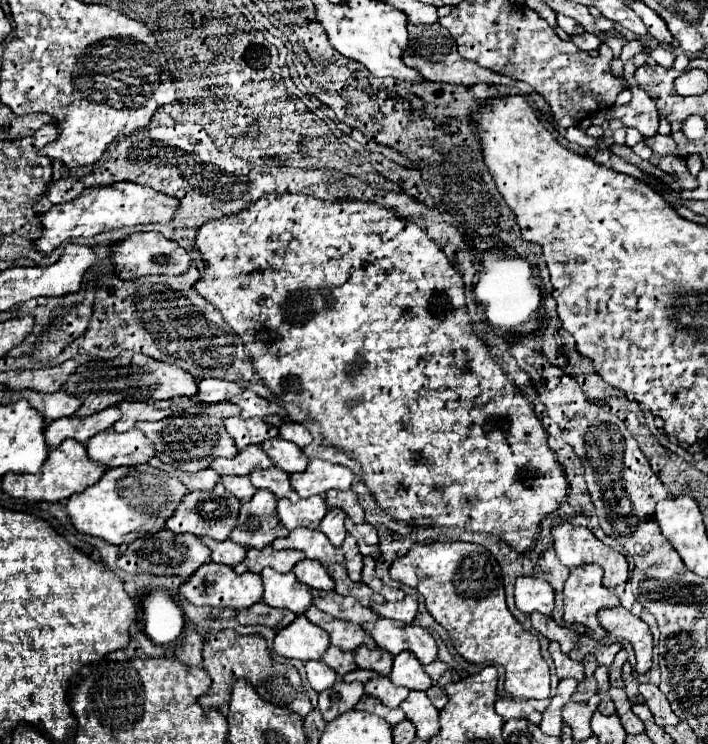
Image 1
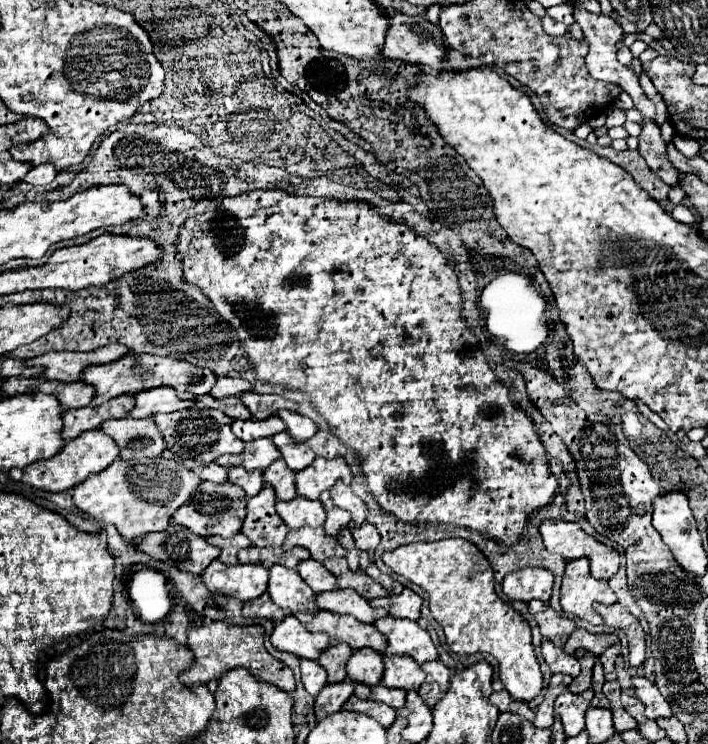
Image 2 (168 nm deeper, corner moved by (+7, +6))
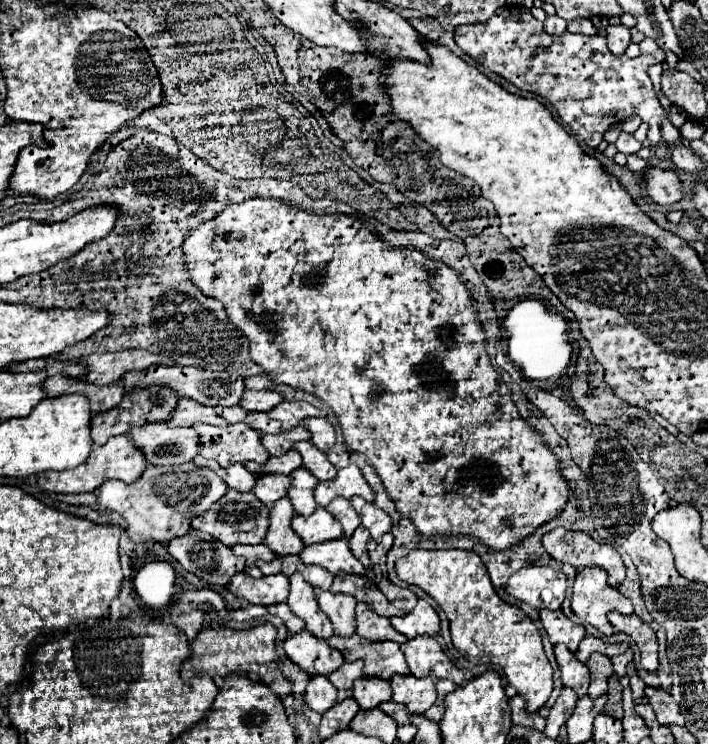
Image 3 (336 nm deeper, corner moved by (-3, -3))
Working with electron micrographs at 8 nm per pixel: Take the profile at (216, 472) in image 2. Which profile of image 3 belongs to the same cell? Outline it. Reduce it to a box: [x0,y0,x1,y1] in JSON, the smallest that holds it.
[217,465,255,491]

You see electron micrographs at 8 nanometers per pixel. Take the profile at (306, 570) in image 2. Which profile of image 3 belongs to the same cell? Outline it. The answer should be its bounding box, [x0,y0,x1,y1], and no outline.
[313,587,357,637]

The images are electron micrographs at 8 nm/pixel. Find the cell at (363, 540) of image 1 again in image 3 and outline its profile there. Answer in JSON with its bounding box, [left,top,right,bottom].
[368,533,394,565]

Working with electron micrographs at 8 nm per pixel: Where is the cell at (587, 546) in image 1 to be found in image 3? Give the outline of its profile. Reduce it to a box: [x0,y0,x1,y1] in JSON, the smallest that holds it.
[543,527,625,587]

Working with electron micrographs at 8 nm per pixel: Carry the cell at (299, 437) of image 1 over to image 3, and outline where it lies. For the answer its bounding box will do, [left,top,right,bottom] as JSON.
[303,417,335,451]

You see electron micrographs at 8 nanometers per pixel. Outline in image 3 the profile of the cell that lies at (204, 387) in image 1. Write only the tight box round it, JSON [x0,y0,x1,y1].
[239,389,283,411]

